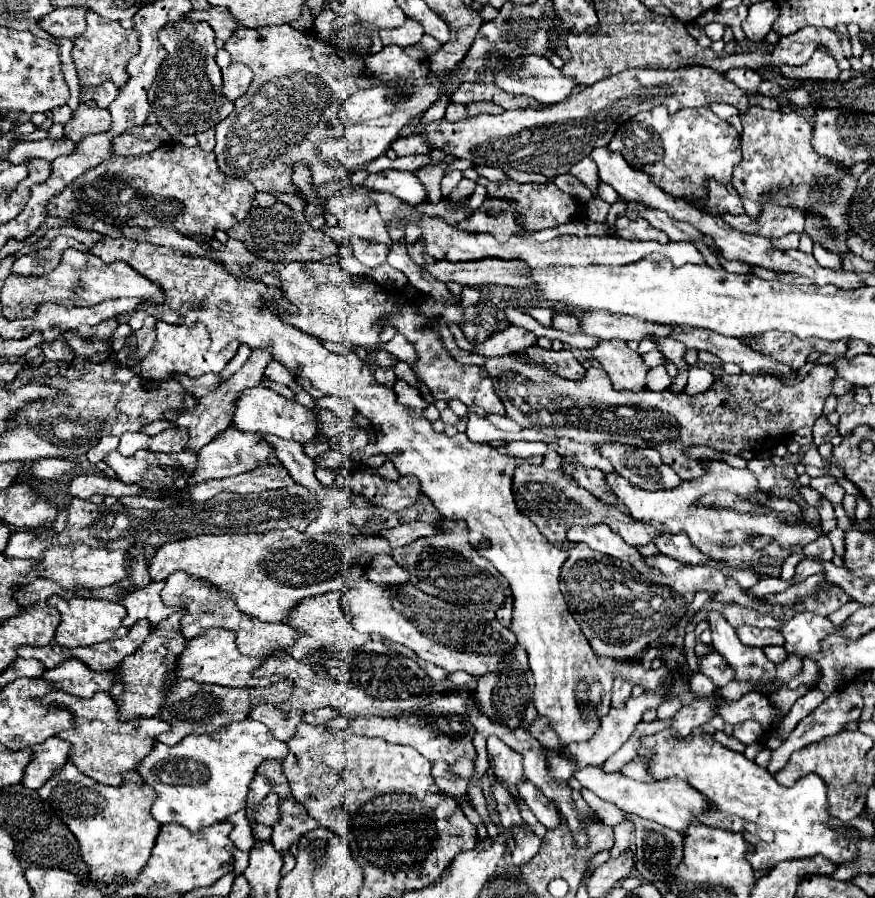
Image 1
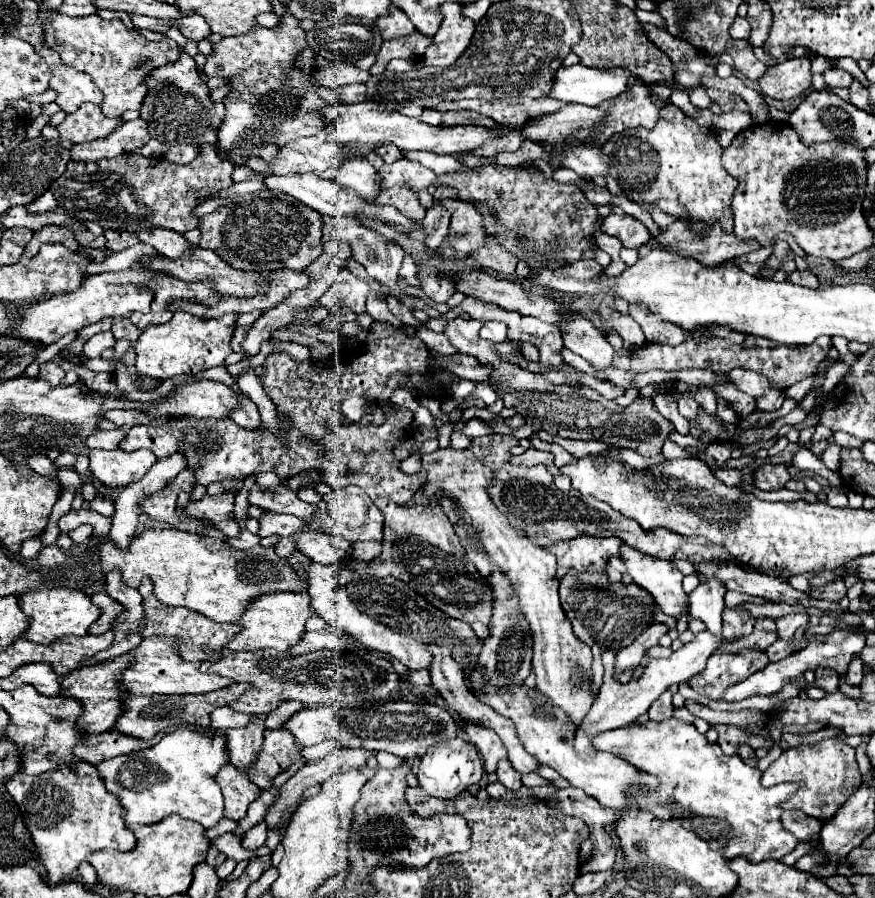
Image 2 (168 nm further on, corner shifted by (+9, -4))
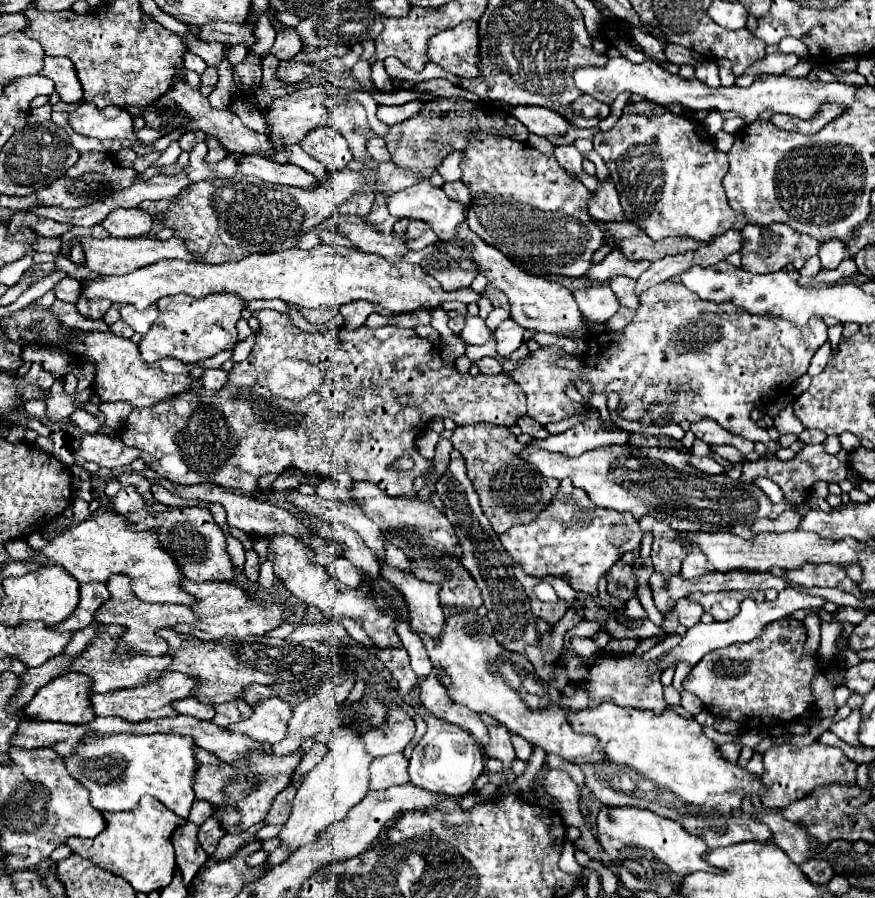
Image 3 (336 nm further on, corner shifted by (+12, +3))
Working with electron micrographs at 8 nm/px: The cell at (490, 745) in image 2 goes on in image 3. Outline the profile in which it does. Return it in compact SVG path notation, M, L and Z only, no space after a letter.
M432 672L420 680L418 688L420 688L420 704L428 712L432 712L436 718L440 718L444 722L464 728L480 744L488 742L488 730L486 730L486 724L480 720L480 716L476 712L472 712L470 708L464 708L464 706L452 702L446 694L446 688L440 684L440 680Z

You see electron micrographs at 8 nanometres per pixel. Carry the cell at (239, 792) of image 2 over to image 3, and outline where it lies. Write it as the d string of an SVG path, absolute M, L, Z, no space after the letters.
M196 748L196 776L194 776L194 792L200 800L208 800L210 804L224 804L222 786L232 780L236 774L232 766L220 766L222 762L218 756L212 756L212 752L206 752L202 748Z

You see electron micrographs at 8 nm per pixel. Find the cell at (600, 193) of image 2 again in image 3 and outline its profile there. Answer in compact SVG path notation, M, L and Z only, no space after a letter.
M564 144L564 146L556 146L554 152L556 160L560 162L560 166L564 166L568 172L572 172L574 176L582 170L582 154L572 146L572 144Z

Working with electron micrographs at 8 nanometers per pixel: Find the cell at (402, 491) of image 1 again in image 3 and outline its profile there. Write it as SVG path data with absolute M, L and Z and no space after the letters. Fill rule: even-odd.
M258 310L254 312L254 318L260 322L254 348L246 360L232 366L228 384L220 388L220 392L200 388L200 392L182 392L180 396L172 396L172 400L160 400L160 404L154 404L152 408L134 408L130 412L126 430L120 438L126 446L138 448L142 452L140 458L160 478L174 484L210 482L224 488L256 492L260 476L268 472L280 474L294 466L318 476L348 472L354 480L366 480L380 486L384 494L406 496L412 494L414 478L428 472L430 464L416 452L414 440L424 432L432 418L450 418L458 426L478 422L514 426L518 416L526 414L526 396L510 376L462 374L456 366L446 366L440 348L420 338L414 330L398 326L372 330L364 326L358 330L304 332L292 324L290 316L276 310ZM344 334L354 334L354 346L350 339L346 345L346 337L350 336ZM362 348L368 348L368 352L364 352L364 366ZM444 388L456 388L456 392L444 392ZM404 454L412 456L416 462L414 470L406 474L390 468L392 462Z

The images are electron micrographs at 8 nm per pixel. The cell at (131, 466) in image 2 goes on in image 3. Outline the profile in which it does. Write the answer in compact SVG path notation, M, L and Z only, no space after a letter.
M100 432L84 434L80 440L78 454L86 462L94 462L110 470L120 468L120 466L130 466L132 460L140 458L140 452L136 448L128 448L122 440L104 436Z

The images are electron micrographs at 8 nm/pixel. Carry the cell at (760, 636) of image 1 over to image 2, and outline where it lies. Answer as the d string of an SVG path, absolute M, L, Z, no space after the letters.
M725 609L723 611L723 637L727 641L739 639L739 637L749 637L755 629L765 629L765 631L775 631L775 621L773 619L751 619L749 613L743 609Z

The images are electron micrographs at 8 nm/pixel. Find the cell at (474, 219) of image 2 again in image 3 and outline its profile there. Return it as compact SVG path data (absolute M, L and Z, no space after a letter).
M418 180L416 184L400 190L400 192L394 192L388 196L388 210L390 214L398 216L398 218L410 218L410 220L422 220L426 224L430 224L430 228L436 232L436 236L440 240L450 240L450 236L456 234L456 226L460 222L464 222L464 208L450 200L442 188L434 186L430 180Z

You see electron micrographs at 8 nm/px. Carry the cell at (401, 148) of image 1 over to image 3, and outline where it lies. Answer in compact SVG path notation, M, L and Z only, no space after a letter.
M370 138L370 142L368 142L368 152L378 160L378 162L388 162L390 160L390 154L388 154L388 150L386 150L386 144L384 144L384 140L382 138Z

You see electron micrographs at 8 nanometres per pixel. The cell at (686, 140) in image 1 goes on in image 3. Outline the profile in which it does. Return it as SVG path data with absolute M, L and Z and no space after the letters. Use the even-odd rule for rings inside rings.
M628 104L624 118L608 132L598 132L592 140L594 150L610 170L628 222L634 222L652 240L684 236L710 242L726 230L742 230L748 218L730 208L722 188L728 156L718 152L706 130L690 118L670 114L662 106L644 110L640 104ZM642 112L648 112L648 116L640 120Z

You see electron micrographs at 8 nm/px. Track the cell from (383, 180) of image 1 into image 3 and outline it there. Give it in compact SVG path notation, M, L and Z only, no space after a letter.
M320 126L308 132L308 136L300 140L300 148L314 160L322 162L330 172L346 168L346 164L352 160L350 144L332 126Z

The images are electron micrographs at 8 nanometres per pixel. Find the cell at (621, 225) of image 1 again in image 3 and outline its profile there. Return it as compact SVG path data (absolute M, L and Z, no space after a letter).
M598 180L598 188L594 194L590 194L588 202L588 214L602 222L624 222L624 212L618 200L618 192L614 184L608 180Z

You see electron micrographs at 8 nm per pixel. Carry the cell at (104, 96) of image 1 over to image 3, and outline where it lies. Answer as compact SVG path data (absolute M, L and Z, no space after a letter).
M46 58L44 68L40 70L40 74L54 82L54 90L60 94L62 102L72 104L72 102L82 100L82 88L80 88L76 70L74 70L74 66L68 58L66 60Z

